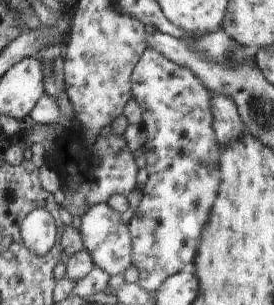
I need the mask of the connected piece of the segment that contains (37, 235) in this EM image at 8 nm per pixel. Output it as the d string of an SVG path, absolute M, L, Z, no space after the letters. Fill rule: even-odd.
M45 208L34 209L23 219L21 234L25 247L32 254L44 256L55 243L55 222Z

